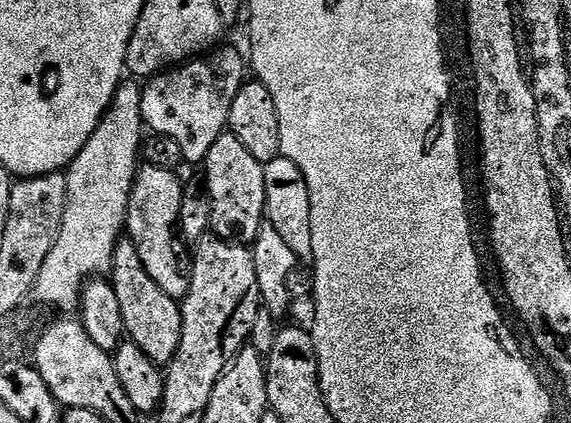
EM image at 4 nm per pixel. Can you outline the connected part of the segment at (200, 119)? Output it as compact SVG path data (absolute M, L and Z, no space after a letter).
M223 46L213 49L207 56L189 60L147 79L143 87L140 105L143 125L153 134L165 134L170 140L178 140L181 152L187 151L188 146L192 146L197 156L210 152L214 140L225 133L230 104L246 81L245 55L243 58L234 47Z

